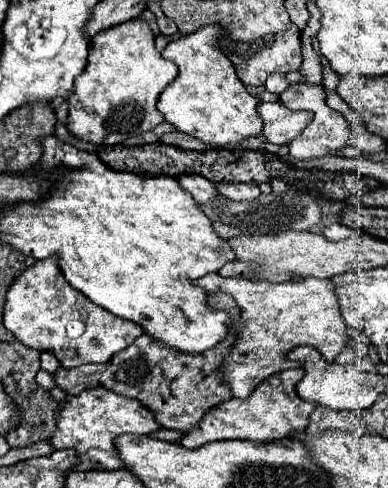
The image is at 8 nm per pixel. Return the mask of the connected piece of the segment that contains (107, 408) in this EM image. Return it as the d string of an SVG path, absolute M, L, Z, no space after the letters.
M103 387L85 389L81 395L67 395L63 403L59 403L57 413L57 429L49 443L55 449L75 449L79 455L79 461L83 469L119 469L123 467L121 459L115 451L115 437L123 433L139 433L147 435L151 431L157 431L159 423L155 421L153 413L145 409L137 399L127 399L123 395L115 395L113 391L107 391Z

